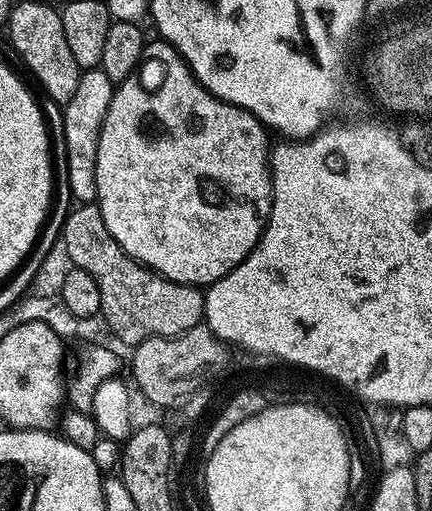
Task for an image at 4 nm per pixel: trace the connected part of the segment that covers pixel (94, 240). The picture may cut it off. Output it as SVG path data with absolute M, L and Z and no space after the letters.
M82 202L71 207L70 217L62 227L61 247L66 247L69 263L80 270L88 270L92 278L96 278L96 286L100 286L101 319L106 319L108 327L114 331L118 340L129 346L136 346L141 340L150 336L178 336L184 330L192 330L203 323L206 302L203 293L193 284L181 284L164 278L160 273L153 272L139 260L133 260L129 254L108 234L108 226L104 226L104 218L100 214L97 203Z

